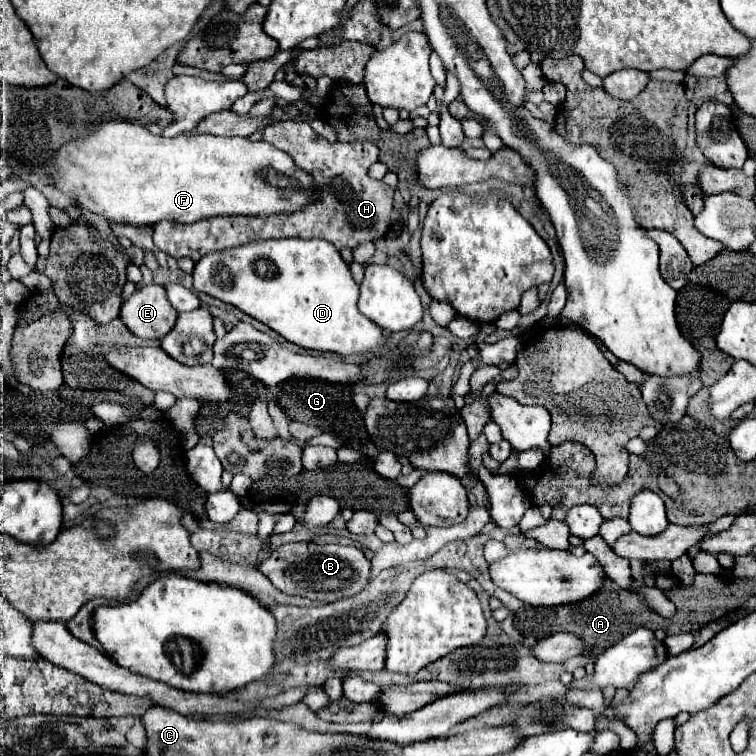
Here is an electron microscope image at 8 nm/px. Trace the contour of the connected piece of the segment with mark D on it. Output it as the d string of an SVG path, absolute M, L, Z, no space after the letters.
M288 237L222 249L202 257L192 277L196 291L238 307L304 349L364 355L388 339L382 327L358 311L358 283L338 249L324 239Z

